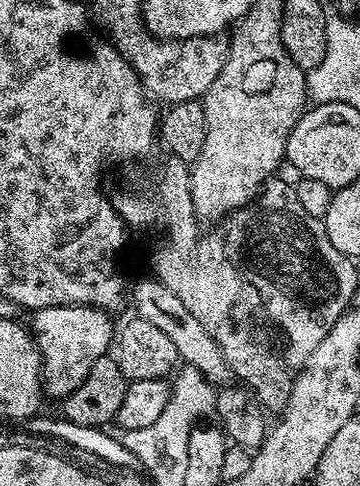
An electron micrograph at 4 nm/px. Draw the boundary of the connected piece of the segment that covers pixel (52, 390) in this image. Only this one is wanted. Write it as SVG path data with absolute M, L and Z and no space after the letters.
M60 304L50 308L39 308L32 313L33 328L31 335L37 351L41 354L41 370L43 373L43 392L46 397L58 396L64 398L70 396L87 378L87 370L95 366L99 357L106 355L110 351L115 340L115 324L111 321L110 313L102 312L100 308L89 308L86 304Z

